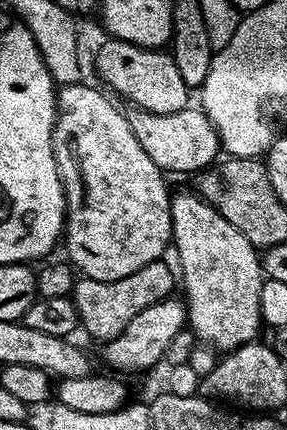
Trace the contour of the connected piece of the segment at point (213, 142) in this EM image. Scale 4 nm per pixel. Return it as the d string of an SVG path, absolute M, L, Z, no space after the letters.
M189 105L183 107L178 113L165 115L132 109L127 112L127 116L130 133L134 133L138 145L146 149L146 157L150 157L150 161L154 161L154 165L158 165L161 172L196 171L195 173L200 173L211 168L217 162L216 154L221 154L219 133L199 106Z

